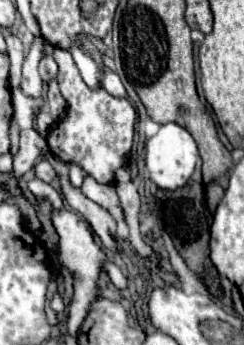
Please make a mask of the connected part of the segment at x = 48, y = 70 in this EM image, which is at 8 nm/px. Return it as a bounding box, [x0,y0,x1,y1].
[40,42,58,82]

